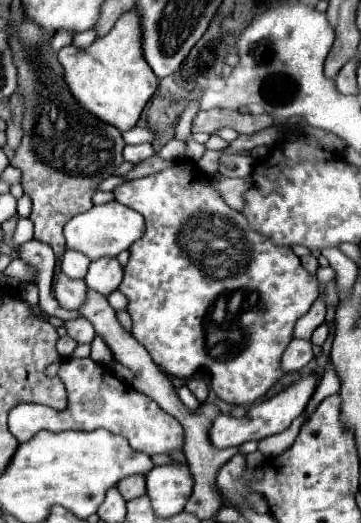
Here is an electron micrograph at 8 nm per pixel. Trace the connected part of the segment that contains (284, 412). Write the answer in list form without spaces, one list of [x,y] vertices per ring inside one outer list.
[[[308,375],[308,377],[302,377],[300,381],[296,381],[294,385],[290,385],[286,391],[274,395],[272,399],[252,405],[242,419],[234,419],[230,415],[218,415],[210,427],[210,441],[218,449],[224,449],[224,447],[234,447],[234,445],[238,447],[246,441],[262,441],[270,435],[278,435],[278,433],[286,431],[292,425],[292,421],[304,413],[306,403],[310,401],[310,397],[314,393],[314,387],[316,387],[316,377]]]

